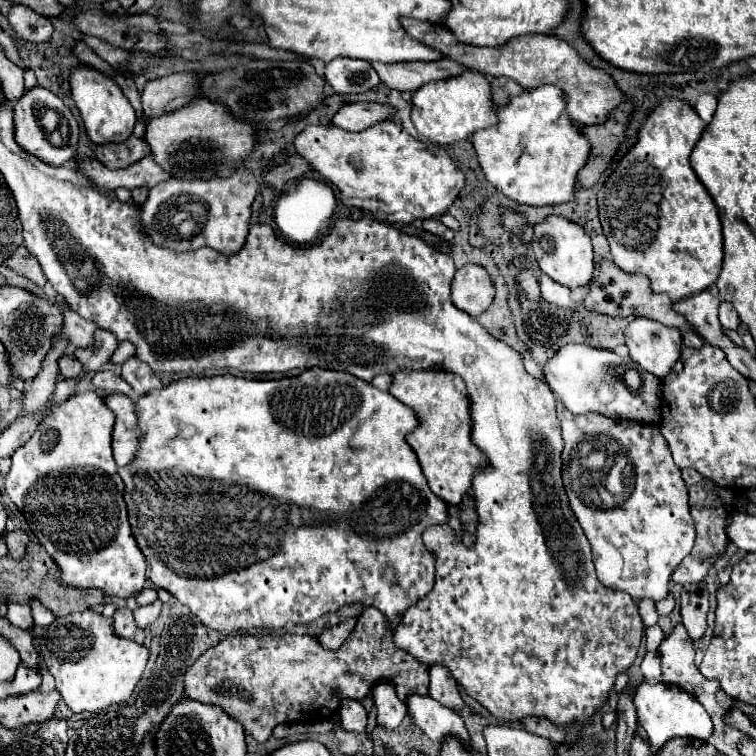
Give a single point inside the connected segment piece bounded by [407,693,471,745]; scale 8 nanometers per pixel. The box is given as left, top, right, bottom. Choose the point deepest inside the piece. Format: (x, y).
(432, 718)

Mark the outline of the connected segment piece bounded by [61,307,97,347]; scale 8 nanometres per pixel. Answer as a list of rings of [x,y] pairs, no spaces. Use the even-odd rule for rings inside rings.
[[[67,307],[63,309],[63,315],[65,315],[65,321],[63,321],[61,331],[65,331],[67,339],[71,343],[75,343],[77,347],[89,347],[93,343],[93,333],[95,333],[97,325],[77,317],[77,313],[69,311]]]

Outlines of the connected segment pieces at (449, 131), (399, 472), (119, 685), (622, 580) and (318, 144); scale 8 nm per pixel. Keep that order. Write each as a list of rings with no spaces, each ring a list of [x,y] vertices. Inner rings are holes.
[[[467,71],[461,77],[449,77],[449,81],[431,81],[429,85],[423,85],[413,93],[411,105],[411,121],[419,135],[439,145],[453,145],[469,139],[473,131],[493,127],[497,123],[489,81],[477,71]]]
[[[307,369],[297,377],[259,381],[227,373],[171,381],[159,391],[137,397],[135,415],[139,425],[139,453],[133,463],[117,469],[125,483],[125,503],[133,537],[149,563],[151,581],[157,587],[167,589],[179,603],[187,605],[209,629],[221,633],[235,633],[249,627],[281,629],[287,623],[311,623],[325,613],[357,601],[365,607],[377,607],[393,623],[397,615],[405,613],[433,589],[435,557],[425,549],[421,533],[429,525],[447,521],[447,505],[429,489],[417,455],[405,441],[405,435],[419,425],[417,415],[391,393],[379,391],[349,373],[331,369]],[[383,563],[395,571],[393,579],[381,575]]]
[[[93,609],[57,617],[45,629],[39,651],[45,667],[55,677],[57,691],[75,713],[93,713],[111,703],[127,701],[139,683],[149,657],[145,645],[115,635],[113,619],[107,619]]]
[[[557,401],[557,417],[563,429],[561,461],[563,461],[565,491],[567,491],[571,509],[593,547],[593,563],[595,563],[599,581],[609,589],[619,589],[629,593],[633,601],[641,601],[645,597],[653,601],[661,601],[669,593],[669,579],[677,563],[681,563],[681,559],[691,553],[693,541],[695,541],[695,523],[689,513],[687,487],[685,487],[685,481],[681,479],[681,469],[673,463],[669,447],[665,445],[665,437],[661,437],[661,431],[657,425],[645,425],[629,419],[611,419],[597,413],[573,415],[561,405],[561,401]],[[621,449],[625,451],[631,463],[633,483],[623,483],[625,491],[621,495],[611,495],[603,489],[601,481],[589,483],[589,469],[603,469],[605,459],[609,455],[619,455]],[[573,467],[581,467],[579,477],[577,473],[571,473]]]
[[[345,103],[331,125],[307,125],[293,141],[295,151],[339,189],[339,199],[347,207],[369,209],[383,223],[439,217],[459,197],[465,175],[441,147],[413,139],[401,125],[385,121],[391,115],[393,109],[387,105]]]

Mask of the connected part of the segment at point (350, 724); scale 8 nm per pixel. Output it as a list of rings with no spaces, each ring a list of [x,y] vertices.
[[[343,699],[339,707],[339,717],[341,717],[341,725],[347,731],[367,733],[367,711],[359,701]]]

